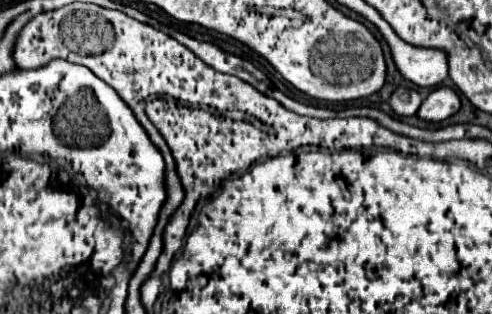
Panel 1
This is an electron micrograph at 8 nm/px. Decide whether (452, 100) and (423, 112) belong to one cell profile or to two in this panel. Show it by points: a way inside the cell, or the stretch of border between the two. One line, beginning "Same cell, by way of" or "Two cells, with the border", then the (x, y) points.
Same cell, by way of (439, 113)

